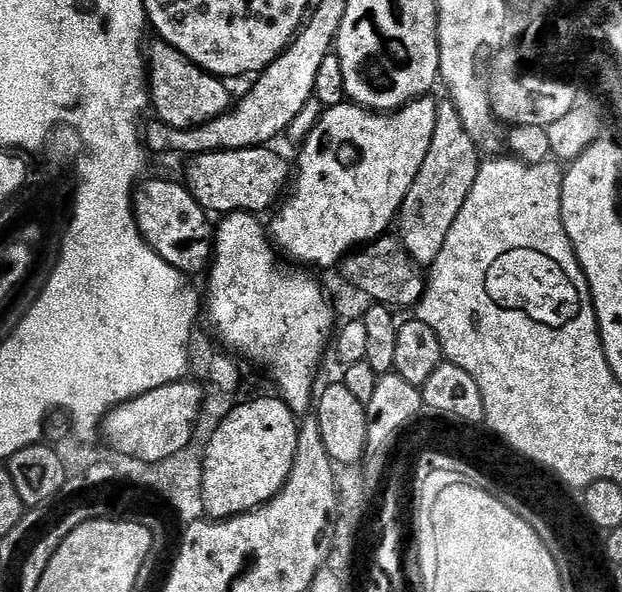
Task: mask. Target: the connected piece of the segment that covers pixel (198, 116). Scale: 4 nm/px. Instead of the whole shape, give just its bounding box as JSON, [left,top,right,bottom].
[144,41,232,129]

